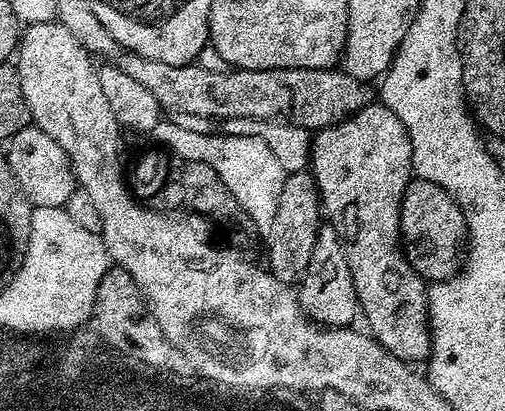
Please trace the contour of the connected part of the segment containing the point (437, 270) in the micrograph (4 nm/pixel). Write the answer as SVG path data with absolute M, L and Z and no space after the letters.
M415 177L405 187L405 195L401 199L401 219L399 220L399 235L403 243L403 252L407 261L423 276L428 283L447 281L454 277L461 268L461 250L467 236L467 221L463 218L463 207L457 204L454 197L446 189L437 187L437 183L429 183L425 179Z

